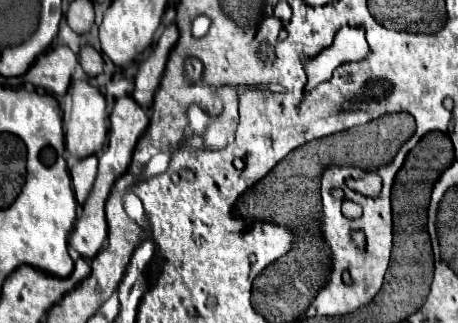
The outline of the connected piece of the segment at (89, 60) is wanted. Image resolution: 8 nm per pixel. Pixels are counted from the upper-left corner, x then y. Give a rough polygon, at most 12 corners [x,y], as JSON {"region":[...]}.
{"region":[[92,45],[80,49],[80,65],[86,75],[96,77],[104,59]]}

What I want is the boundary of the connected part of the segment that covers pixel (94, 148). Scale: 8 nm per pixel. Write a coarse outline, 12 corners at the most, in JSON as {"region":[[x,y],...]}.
{"region":[[74,81],[68,151],[100,153],[108,131],[106,99],[88,81]]}

